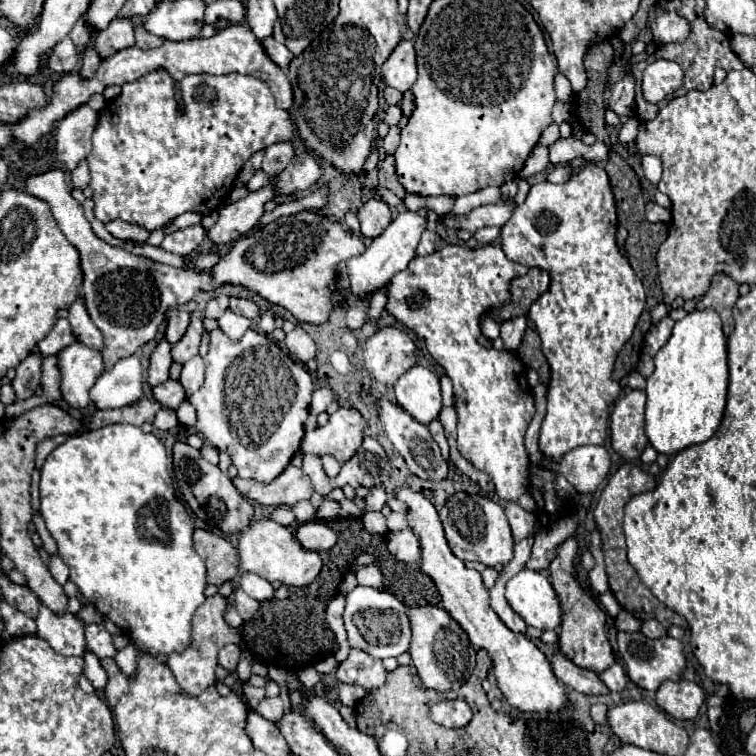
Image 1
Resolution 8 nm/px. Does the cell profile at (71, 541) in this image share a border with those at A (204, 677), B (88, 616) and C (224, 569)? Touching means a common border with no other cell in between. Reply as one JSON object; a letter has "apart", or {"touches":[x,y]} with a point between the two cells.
{"A":{"touches":[191,629]},"B":{"touches":[97,609]},"C":{"touches":[198,555]}}

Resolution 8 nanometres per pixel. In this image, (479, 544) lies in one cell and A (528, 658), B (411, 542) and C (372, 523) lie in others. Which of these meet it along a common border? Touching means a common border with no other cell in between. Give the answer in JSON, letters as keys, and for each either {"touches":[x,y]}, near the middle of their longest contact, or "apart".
{"A":{"touches":[445,538]},"B":"apart","C":"apart"}

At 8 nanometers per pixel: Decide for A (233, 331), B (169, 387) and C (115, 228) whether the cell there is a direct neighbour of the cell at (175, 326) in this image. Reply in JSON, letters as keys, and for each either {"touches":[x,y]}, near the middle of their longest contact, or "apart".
{"A":"apart","B":"apart","C":"apart"}

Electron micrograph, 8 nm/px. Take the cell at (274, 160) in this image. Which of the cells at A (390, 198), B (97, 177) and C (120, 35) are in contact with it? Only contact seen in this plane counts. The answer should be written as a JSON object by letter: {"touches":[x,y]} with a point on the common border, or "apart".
{"A":"apart","B":{"touches":[277,142]},"C":"apart"}

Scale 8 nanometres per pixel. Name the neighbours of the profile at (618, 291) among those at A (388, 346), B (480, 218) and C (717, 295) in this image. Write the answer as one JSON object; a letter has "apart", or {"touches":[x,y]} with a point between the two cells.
{"A":"apart","B":{"touches":[509,218]},"C":"apart"}

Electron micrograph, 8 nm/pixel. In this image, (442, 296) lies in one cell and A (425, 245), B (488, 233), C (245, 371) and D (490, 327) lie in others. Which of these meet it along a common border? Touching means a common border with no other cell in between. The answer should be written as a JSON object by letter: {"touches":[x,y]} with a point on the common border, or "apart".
{"A":{"touches":[428,254]},"B":{"touches":[488,243]},"C":"apart","D":{"touches":[480,322]}}

